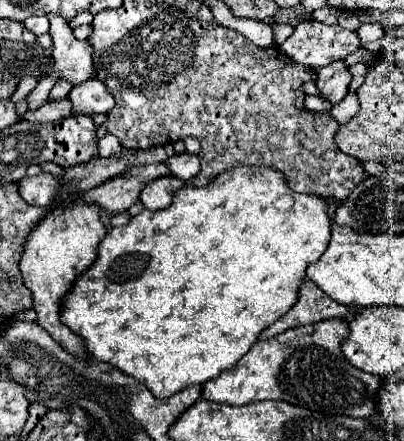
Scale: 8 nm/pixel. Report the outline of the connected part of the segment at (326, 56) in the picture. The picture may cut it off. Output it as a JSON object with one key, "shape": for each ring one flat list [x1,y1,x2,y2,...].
{"shape":[[308,20,300,22,294,28,294,34,280,44,279,48,292,60,316,68,326,66,338,58,346,58,348,54,358,50,358,46,360,40,356,32,346,30,338,24,328,26,316,20]]}

